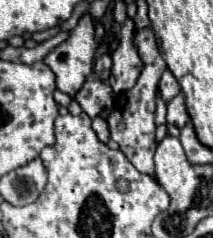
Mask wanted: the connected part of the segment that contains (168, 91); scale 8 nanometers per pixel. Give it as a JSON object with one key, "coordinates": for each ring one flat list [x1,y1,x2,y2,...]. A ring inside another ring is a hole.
{"coordinates":[[163,71,163,77,161,77,161,81,159,81,159,95,161,95,161,99,167,103,167,101,171,101,175,95,179,95,181,93,181,89,179,89,179,83,177,83,177,79,173,77,173,73,171,71]]}

